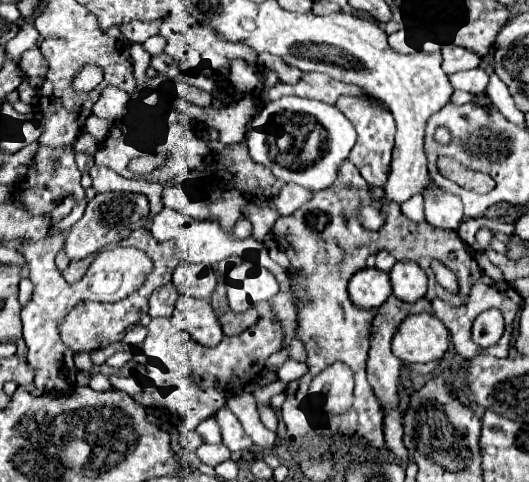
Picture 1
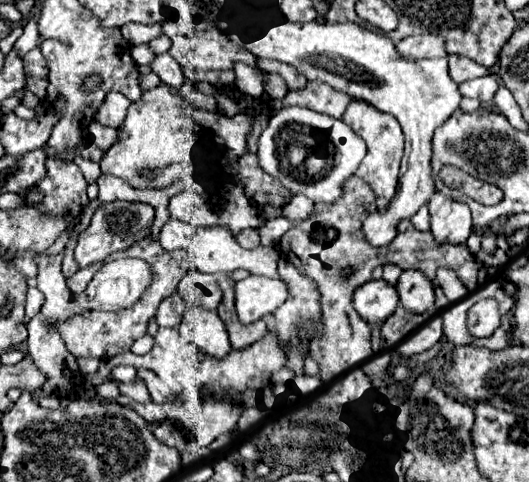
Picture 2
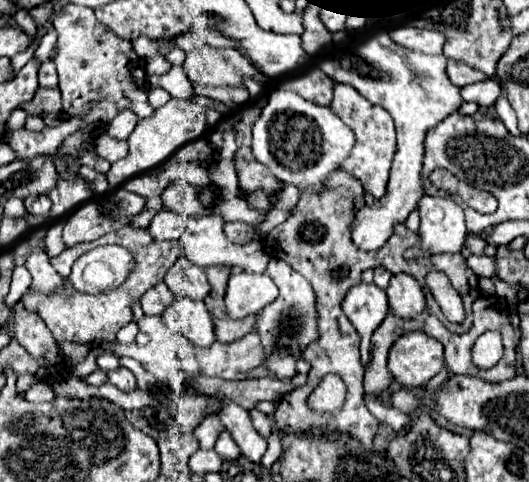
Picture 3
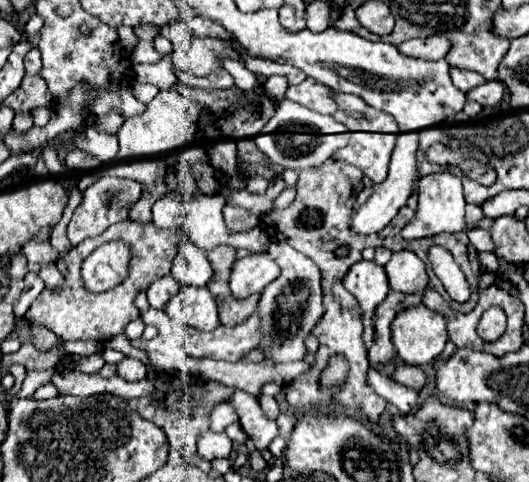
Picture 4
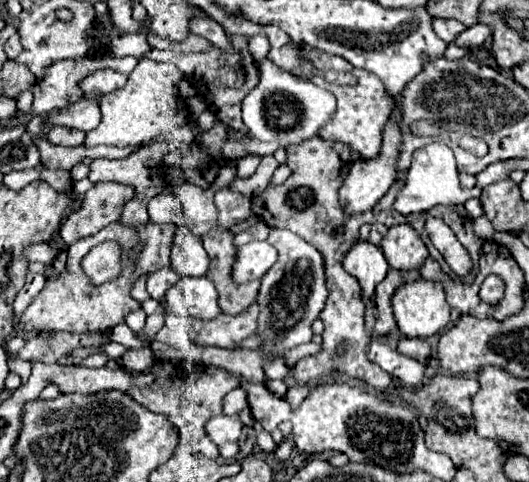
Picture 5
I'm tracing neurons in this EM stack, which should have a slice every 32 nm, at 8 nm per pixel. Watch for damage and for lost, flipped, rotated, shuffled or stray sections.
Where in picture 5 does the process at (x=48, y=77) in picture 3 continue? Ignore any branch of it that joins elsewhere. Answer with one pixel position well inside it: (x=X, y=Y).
(x=13, y=47)

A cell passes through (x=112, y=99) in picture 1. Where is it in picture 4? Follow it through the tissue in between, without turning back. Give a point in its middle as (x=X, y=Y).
(x=113, y=123)

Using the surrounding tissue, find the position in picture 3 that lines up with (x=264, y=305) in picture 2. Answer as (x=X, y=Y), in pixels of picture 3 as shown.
(x=253, y=302)

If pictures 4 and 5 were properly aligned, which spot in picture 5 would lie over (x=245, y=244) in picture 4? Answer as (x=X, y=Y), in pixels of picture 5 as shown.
(x=241, y=231)

